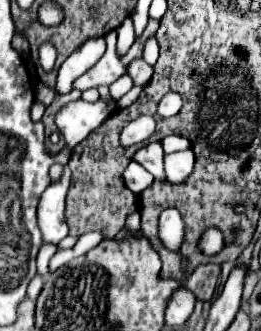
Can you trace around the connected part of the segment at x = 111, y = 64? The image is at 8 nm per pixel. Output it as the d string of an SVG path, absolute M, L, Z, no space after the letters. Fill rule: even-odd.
M113 30L113 32L109 32L107 36L105 36L105 40L107 40L107 52L105 52L105 56L89 70L89 72L85 72L81 78L77 78L75 82L73 82L73 88L75 90L87 90L87 88L97 88L97 86L101 86L101 84L107 84L107 86L111 86L117 78L121 78L121 76L125 76L127 74L127 66L115 56L115 42L117 42L117 32Z

